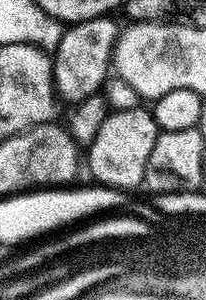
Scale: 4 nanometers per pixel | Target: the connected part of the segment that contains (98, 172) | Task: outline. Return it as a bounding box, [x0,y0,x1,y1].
[88,108,158,192]

